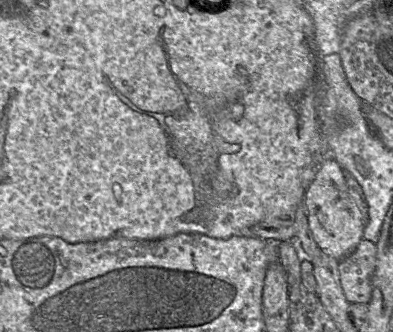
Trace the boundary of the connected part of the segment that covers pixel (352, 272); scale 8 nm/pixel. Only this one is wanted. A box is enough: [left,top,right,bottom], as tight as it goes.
[339,239,376,304]

